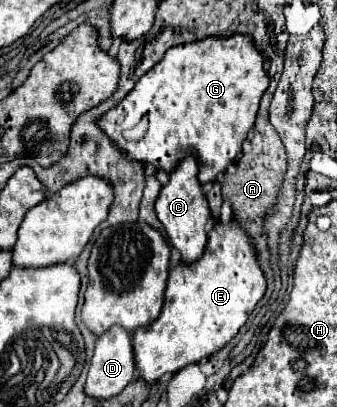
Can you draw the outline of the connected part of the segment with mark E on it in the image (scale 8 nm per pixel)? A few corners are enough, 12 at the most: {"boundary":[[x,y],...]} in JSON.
{"boundary":[[216,221],[132,335],[156,383],[238,333],[268,287],[252,235]]}

